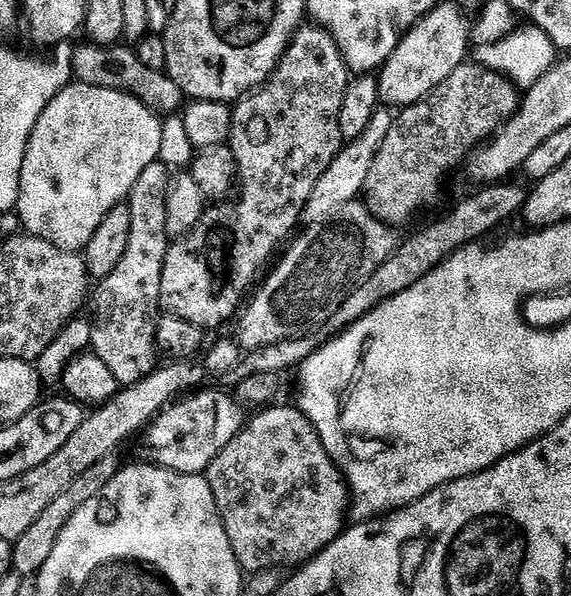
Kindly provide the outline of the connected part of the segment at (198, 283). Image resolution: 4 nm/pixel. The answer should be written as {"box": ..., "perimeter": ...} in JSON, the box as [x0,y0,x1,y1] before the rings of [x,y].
{"box":[160,24,351,328],"perimeter":[[[303,24],[298,27],[298,31],[291,38],[290,47],[283,52],[282,58],[278,62],[278,66],[273,74],[257,90],[247,94],[245,98],[241,99],[233,107],[230,116],[228,145],[234,157],[236,167],[238,199],[227,208],[226,222],[220,223],[215,230],[206,230],[207,223],[200,221],[181,240],[171,241],[168,252],[166,253],[166,259],[164,260],[164,272],[160,276],[160,306],[165,313],[180,316],[180,320],[188,320],[188,324],[196,324],[203,328],[209,328],[209,326],[224,325],[230,317],[233,319],[243,309],[244,303],[251,297],[252,291],[267,277],[276,255],[291,241],[295,230],[293,224],[290,222],[303,217],[308,200],[312,196],[312,190],[316,188],[320,176],[324,176],[324,172],[328,172],[328,164],[332,164],[332,160],[336,160],[336,156],[342,151],[344,143],[342,141],[342,133],[340,132],[340,104],[344,104],[344,92],[348,88],[351,77],[350,70],[346,67],[346,61],[334,37],[317,24]]]}

